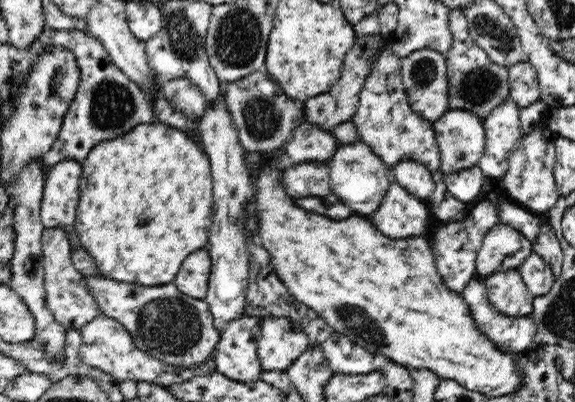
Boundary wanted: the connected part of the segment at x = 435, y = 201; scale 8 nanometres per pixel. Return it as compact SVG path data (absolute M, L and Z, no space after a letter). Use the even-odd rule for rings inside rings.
M437 170L433 173L435 180L435 190L427 198L427 206L430 213L437 216L443 222L461 222L465 220L467 214L467 203L457 200L448 190L444 181L445 173Z

